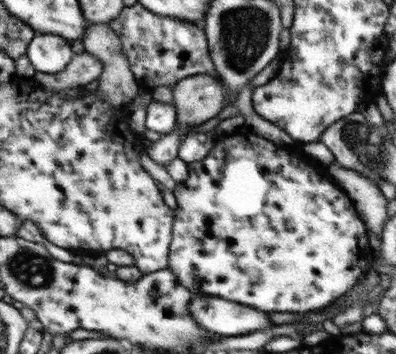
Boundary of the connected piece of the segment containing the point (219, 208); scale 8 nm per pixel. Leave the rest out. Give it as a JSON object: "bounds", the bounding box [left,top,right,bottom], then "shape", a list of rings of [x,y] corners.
{"bounds":[166,132,374,314],"shape":[[[231,132],[223,140],[214,141],[213,147],[203,159],[189,164],[187,178],[181,184],[176,184],[171,192],[176,201],[176,209],[173,210],[175,212],[175,225],[172,230],[169,266],[166,269],[175,273],[179,283],[191,293],[219,297],[266,313],[303,314],[307,311],[320,310],[336,301],[356,284],[360,275],[364,275],[368,271],[370,261],[374,259],[374,252],[370,251],[370,245],[366,239],[366,229],[364,229],[362,221],[356,217],[354,207],[348,201],[348,197],[342,193],[342,190],[338,191],[330,183],[330,177],[325,167],[312,161],[310,157],[304,156],[302,152],[298,153],[294,150],[293,153],[288,153],[287,148],[276,149],[270,141],[266,141],[265,138],[260,139],[260,137],[256,137],[256,134],[241,135],[237,132]]]}

